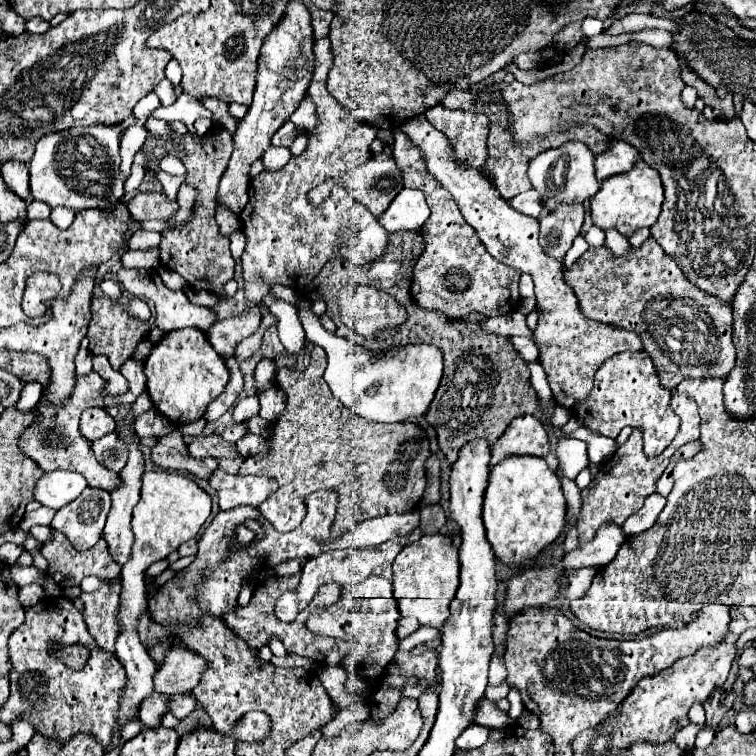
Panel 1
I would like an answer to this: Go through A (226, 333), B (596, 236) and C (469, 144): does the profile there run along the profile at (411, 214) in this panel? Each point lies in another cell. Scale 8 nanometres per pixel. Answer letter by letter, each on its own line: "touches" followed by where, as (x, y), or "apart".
A: touches (382, 226)
B: apart
C: apart

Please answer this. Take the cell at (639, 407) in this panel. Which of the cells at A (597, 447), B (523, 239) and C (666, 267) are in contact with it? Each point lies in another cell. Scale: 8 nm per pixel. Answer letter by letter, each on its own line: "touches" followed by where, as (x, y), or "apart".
A: touches (598, 433)
B: touches (597, 370)
C: touches (656, 371)

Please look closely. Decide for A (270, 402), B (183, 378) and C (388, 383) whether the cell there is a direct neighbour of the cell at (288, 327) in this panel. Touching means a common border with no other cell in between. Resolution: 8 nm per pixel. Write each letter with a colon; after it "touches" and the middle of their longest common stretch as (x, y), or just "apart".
A: apart
B: apart
C: touches (301, 322)

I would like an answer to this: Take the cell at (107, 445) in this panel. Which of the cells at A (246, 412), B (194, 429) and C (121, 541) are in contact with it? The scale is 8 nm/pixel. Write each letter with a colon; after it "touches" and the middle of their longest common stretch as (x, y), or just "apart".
A: apart
B: apart
C: touches (127, 449)

